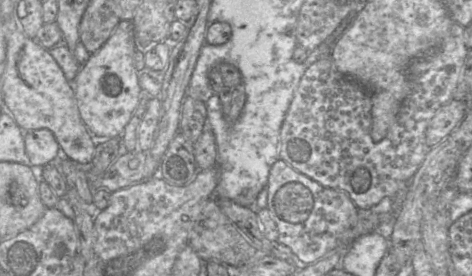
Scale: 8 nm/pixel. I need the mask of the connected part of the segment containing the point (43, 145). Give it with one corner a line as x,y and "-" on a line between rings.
38,129
24,133
26,153
33,166
44,167
60,158
60,146
49,129

